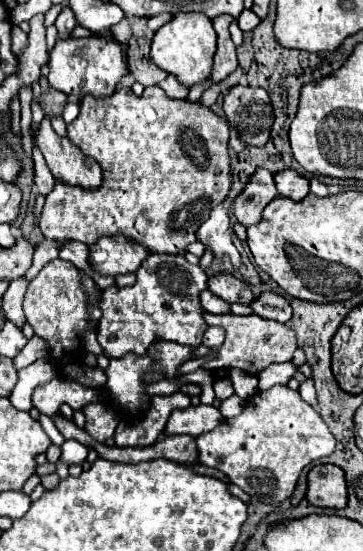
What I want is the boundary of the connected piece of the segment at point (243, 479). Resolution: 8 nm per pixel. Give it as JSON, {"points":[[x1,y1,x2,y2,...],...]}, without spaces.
{"points":[[276,385,252,395,238,417,222,419,214,431,196,437,200,463,230,477,234,485,256,495,262,503,282,503,292,497,300,473,314,459,328,457,336,449,336,439,324,419,290,387]]}

